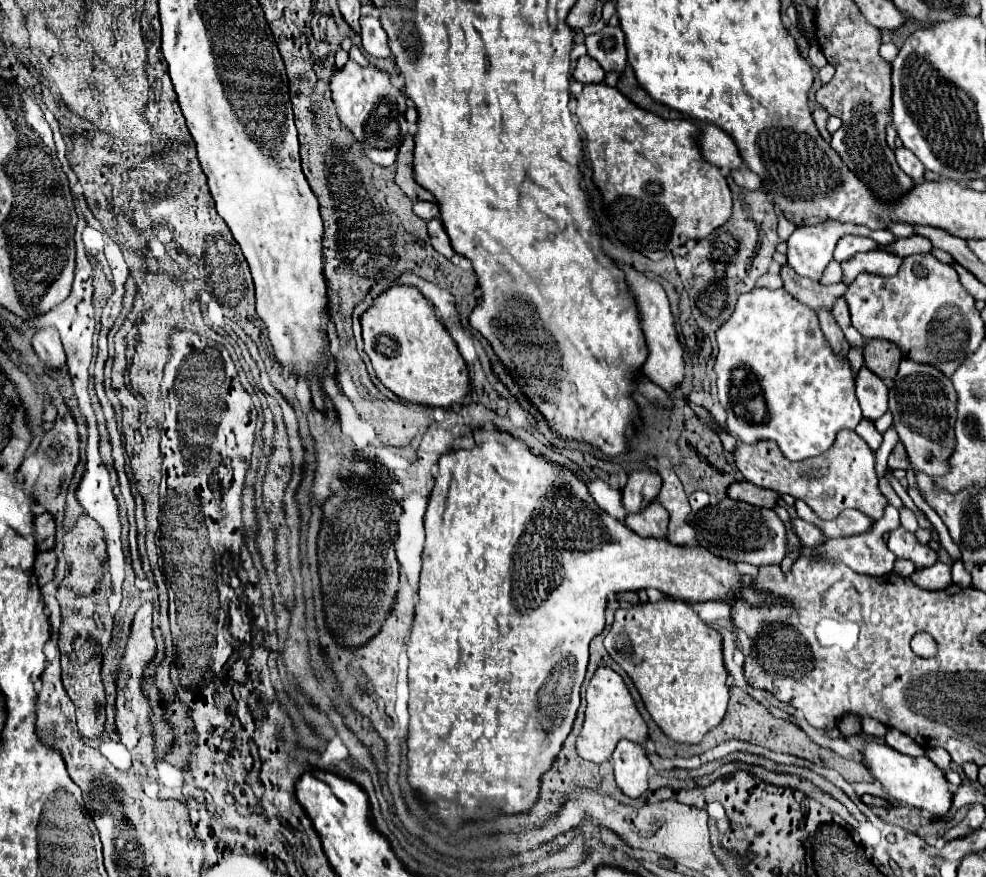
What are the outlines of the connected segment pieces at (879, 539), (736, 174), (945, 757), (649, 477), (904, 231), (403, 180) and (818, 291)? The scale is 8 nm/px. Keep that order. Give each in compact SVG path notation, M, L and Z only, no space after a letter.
M887 505L884 512L883 517L879 521L875 521L875 525L869 533L863 533L859 537L827 539L823 545L817 545L815 549L801 547L801 557L823 557L823 561L839 561L839 563L845 563L847 567L851 567L855 573L863 573L863 575L887 575L887 573L891 573L897 557L883 543L883 533L892 531L899 525L899 511L893 505Z
M745 167L743 169L737 169L737 171L731 171L731 175L733 175L733 179L735 179L735 183L739 187L745 187L745 189L751 189L751 191L761 189L759 175L753 173L753 171L749 171L749 169L745 169Z
M929 748L926 756L933 761L941 770L947 771L951 763L951 757L943 748Z
M647 467L641 471L629 473L627 485L623 487L623 505L627 513L641 511L651 499L657 497L661 485L663 485L663 479L657 473L657 469Z
M887 223L887 227L885 227L887 231L891 231L895 237L909 237L909 235L913 235L913 227L911 225L907 225L907 223Z
M409 133L399 149L397 155L397 171L395 171L395 181L397 185L405 191L407 197L411 197L413 201L435 201L435 195L423 187L419 187L419 183L415 181L415 173L413 173L413 147L415 147L415 139Z
M783 265L781 271L779 271L781 279L783 279L783 287L795 297L799 299L803 305L811 307L811 309L819 309L819 307L833 307L835 299L841 297L845 291L847 291L847 285L845 283L839 283L839 285L821 285L817 281L811 281L809 277L797 277L797 273L789 267L789 265Z

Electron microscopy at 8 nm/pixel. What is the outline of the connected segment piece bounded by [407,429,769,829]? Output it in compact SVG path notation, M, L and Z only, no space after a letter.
M475 429L473 431L473 441L475 441L473 449L455 449L455 451L449 451L449 453L441 455L439 463L437 463L439 465L439 475L435 477L435 487L433 487L433 491L429 495L429 507L427 507L427 513L425 513L425 533L427 533L427 539L425 539L425 549L423 549L423 571L421 571L421 581L419 581L419 601L415 605L415 623L413 623L413 631L411 631L411 639L409 639L409 647L407 647L407 657L409 657L409 691L411 691L411 697L409 697L409 715L411 715L411 719L409 719L409 737L407 737L407 745L409 745L409 755L407 755L407 759L409 759L409 783L413 785L418 798L426 801L430 815L436 819L441 819L451 829L457 829L457 823L467 821L467 819L491 819L491 817L477 817L479 813L521 813L521 811L529 811L531 809L531 805L535 803L537 793L539 793L539 779L541 779L541 775L551 767L551 763L555 761L563 741L571 733L571 727L573 727L573 721L575 721L575 713L579 709L579 689L581 689L581 683L583 683L583 677L585 677L587 661L589 661L589 643L605 627L605 621L603 621L603 603L607 603L607 595L609 593L641 591L641 589L655 587L655 589L659 589L661 593L665 593L671 599L681 599L681 601L691 601L691 603L705 603L705 601L725 601L725 603L731 603L735 597L741 597L741 599L745 599L745 601L749 601L753 605L761 603L761 601L765 601L769 597L767 593L759 591L755 587L755 583L747 575L741 575L735 569L735 563L731 563L727 559L721 559L721 557L715 557L713 553L709 553L703 547L681 547L681 545L669 543L667 539L655 539L655 537L651 539L651 537L635 535L631 529L627 529L625 523L617 521L615 517L611 517L603 509L599 509L599 505L593 501L593 497L587 491L587 485L581 481L579 475L569 475L567 467L561 467L559 463L553 463L553 461L545 459L543 455L533 453L523 441L515 439L507 431L499 431L497 429L497 433L489 433L485 429Z

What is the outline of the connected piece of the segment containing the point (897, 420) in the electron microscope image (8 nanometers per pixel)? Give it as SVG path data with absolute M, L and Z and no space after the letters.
M907 359L901 361L899 373L889 389L889 411L893 413L893 425L907 449L911 465L931 477L943 477L943 473L947 473L947 457L951 457L951 453L955 451L955 421L957 421L955 403L957 403L955 387L951 379L947 379L947 375L939 373L939 369L933 369L933 365L927 363Z

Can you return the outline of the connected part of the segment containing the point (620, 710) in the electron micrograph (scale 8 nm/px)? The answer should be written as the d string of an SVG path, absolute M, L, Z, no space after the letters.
M599 667L587 687L585 723L577 737L577 753L579 753L579 757L583 757L587 761L603 763L611 757L619 739L629 739L635 743L645 741L647 723L643 721L641 713L637 711L637 705L627 689L623 677L619 673L615 673L611 667Z

